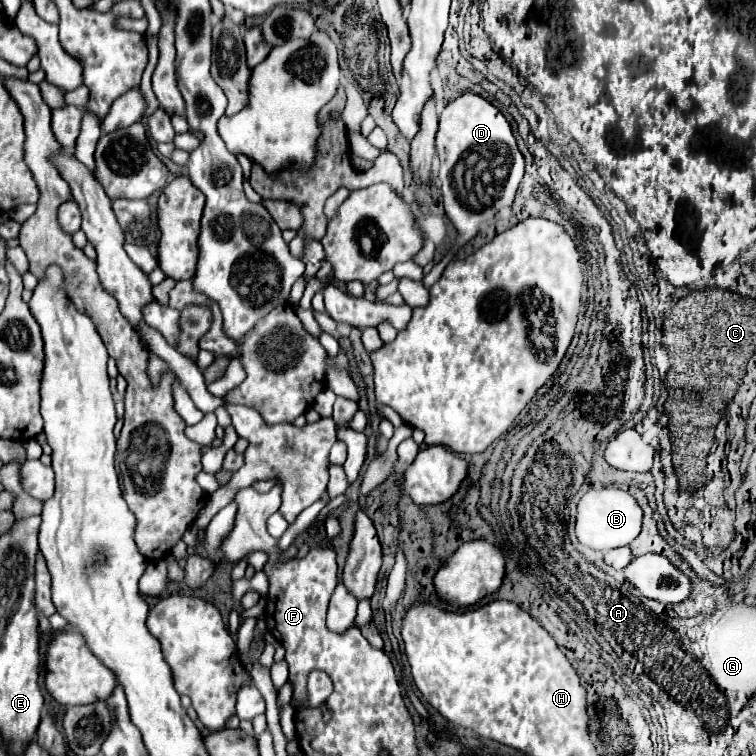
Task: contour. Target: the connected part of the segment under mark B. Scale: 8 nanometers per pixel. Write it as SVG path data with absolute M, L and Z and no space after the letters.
M608 486L608 488L592 488L588 490L576 508L576 538L580 544L592 548L592 550L612 550L618 546L628 546L642 530L642 510L636 504L636 500L620 488Z

